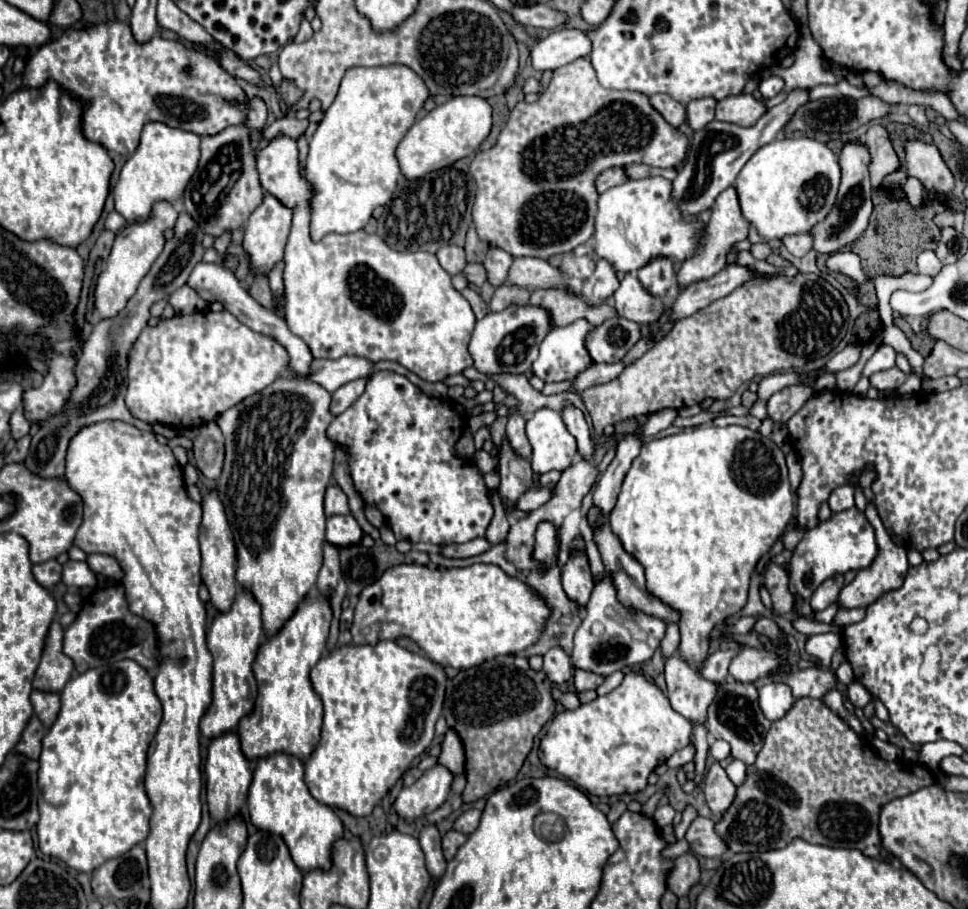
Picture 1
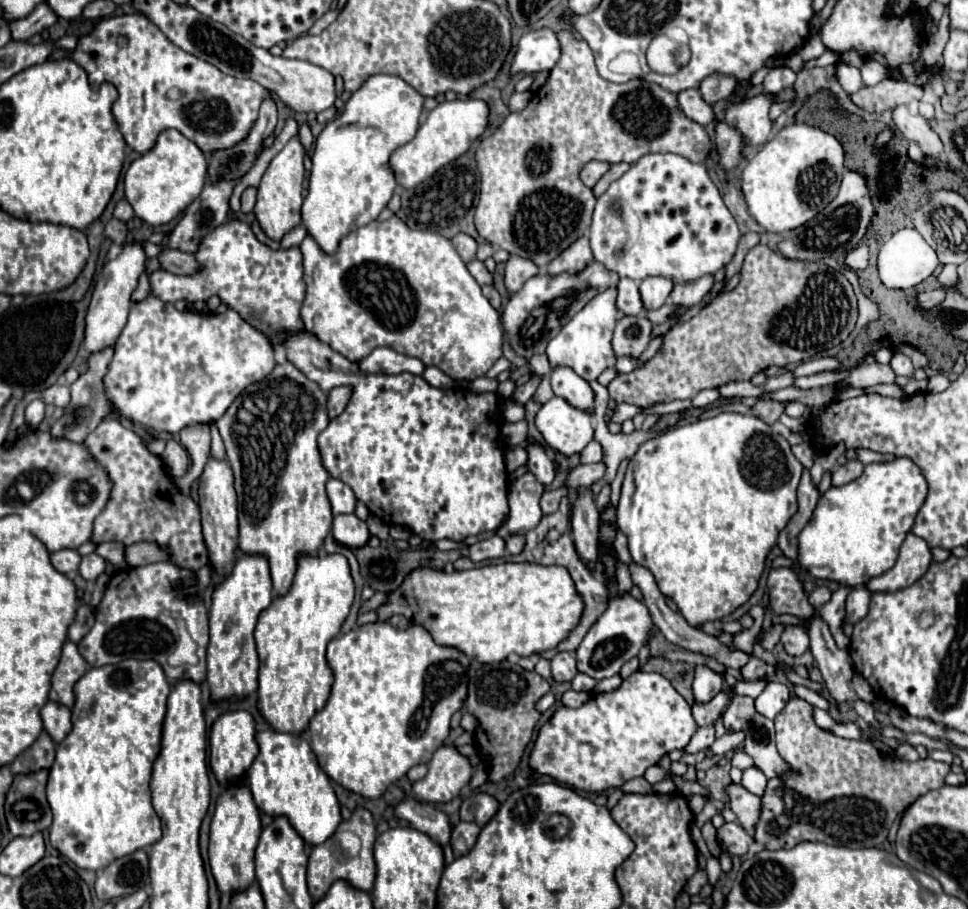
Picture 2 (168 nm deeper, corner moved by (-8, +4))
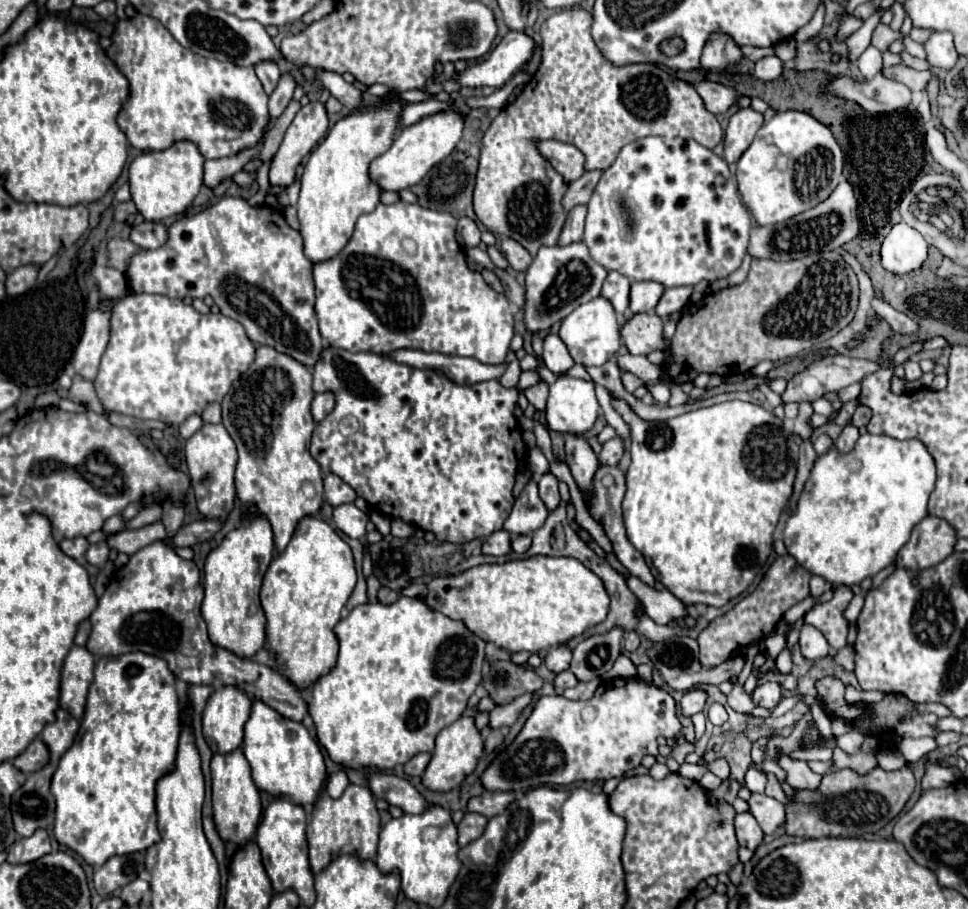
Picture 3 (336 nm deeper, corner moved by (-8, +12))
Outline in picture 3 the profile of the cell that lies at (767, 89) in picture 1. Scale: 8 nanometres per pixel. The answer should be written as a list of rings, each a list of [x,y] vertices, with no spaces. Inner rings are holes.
[[[770,55],[770,57],[762,57],[760,61],[756,61],[756,69],[754,69],[754,75],[762,81],[772,81],[776,77],[780,77],[784,65],[778,57]]]

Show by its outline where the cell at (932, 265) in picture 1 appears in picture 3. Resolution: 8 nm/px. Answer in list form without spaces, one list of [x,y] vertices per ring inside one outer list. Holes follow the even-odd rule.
[[[896,223],[882,243],[882,265],[892,273],[910,273],[928,257],[928,243],[906,223]]]

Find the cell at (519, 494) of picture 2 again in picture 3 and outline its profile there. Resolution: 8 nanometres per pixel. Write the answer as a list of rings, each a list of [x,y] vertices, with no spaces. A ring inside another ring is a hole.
[[[530,481],[516,499],[512,513],[504,523],[504,529],[514,535],[528,535],[540,529],[546,517],[548,517],[548,509],[544,507],[538,495],[538,485],[536,481]]]

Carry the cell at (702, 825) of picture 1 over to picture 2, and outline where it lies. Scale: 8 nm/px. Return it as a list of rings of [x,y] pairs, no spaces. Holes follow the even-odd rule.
[[[724,823],[716,829],[716,837],[726,853],[738,857],[748,851],[748,845],[752,843],[752,835],[748,835],[738,823]]]

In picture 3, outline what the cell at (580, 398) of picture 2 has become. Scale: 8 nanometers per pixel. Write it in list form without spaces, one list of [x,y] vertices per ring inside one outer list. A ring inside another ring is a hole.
[[[548,333],[544,337],[544,353],[542,353],[542,359],[544,359],[546,367],[552,373],[556,373],[558,377],[564,375],[574,365],[568,349],[564,347],[564,341],[556,333]]]

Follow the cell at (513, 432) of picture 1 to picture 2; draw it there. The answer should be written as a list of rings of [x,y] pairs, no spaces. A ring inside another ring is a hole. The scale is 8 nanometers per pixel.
[[[528,441],[526,443],[526,451],[528,451],[528,463],[526,463],[528,471],[534,473],[542,485],[552,483],[552,479],[554,479],[554,465],[552,465],[546,449],[540,443]]]

